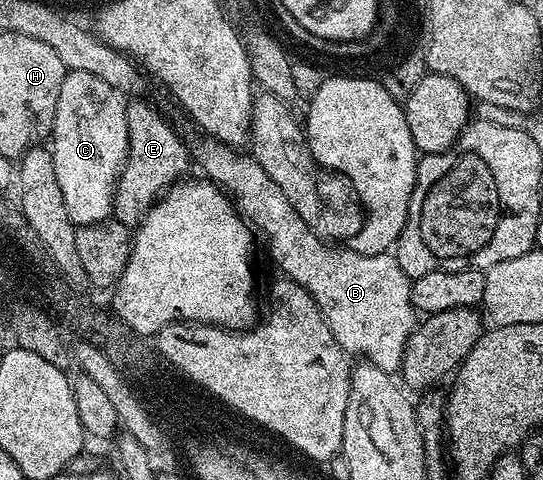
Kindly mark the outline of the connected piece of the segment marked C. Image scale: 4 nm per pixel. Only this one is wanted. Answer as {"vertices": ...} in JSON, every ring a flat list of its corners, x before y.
{"vertices":[[68,70,61,80,61,96,57,96,49,149,65,212,76,227,112,217,115,184,127,161,128,148,127,106,119,91,90,72]]}

